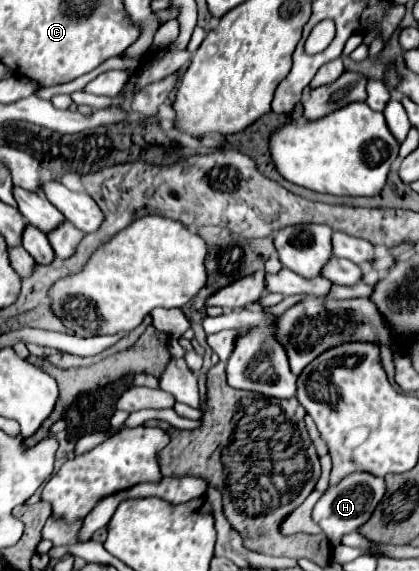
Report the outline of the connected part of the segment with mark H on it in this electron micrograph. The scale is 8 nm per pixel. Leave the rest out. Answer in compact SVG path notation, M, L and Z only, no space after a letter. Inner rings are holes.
M353 472L351 476L345 476L339 484L333 484L325 490L325 494L319 498L319 502L313 508L313 520L323 528L331 544L339 544L343 534L359 530L359 526L371 518L383 494L385 494L383 478L371 476L369 472Z

